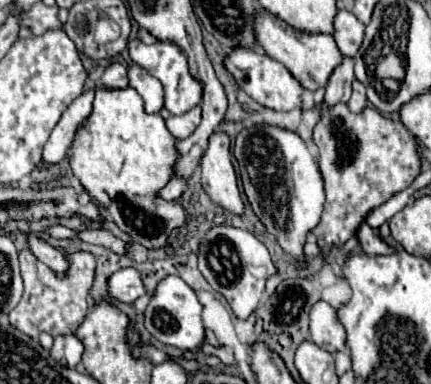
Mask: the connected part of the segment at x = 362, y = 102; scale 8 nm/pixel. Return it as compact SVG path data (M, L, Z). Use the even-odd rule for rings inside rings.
M352 82L352 96L350 96L350 100L348 100L348 108L352 110L352 112L360 112L362 108L366 108L366 90L364 90L364 86L360 84L360 82Z

